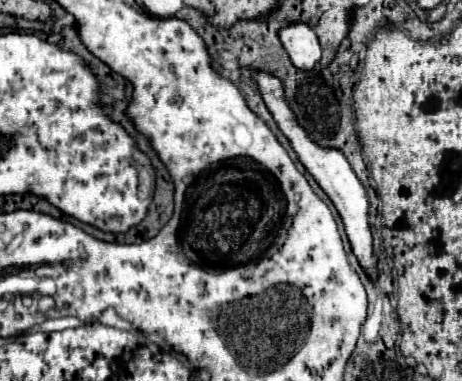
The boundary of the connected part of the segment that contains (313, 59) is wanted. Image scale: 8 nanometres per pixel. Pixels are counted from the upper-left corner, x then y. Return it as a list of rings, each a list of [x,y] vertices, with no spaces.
[[[294,23],[294,25],[284,27],[280,31],[280,41],[282,41],[292,65],[298,71],[312,71],[322,59],[322,49],[320,49],[318,37],[304,23]]]

